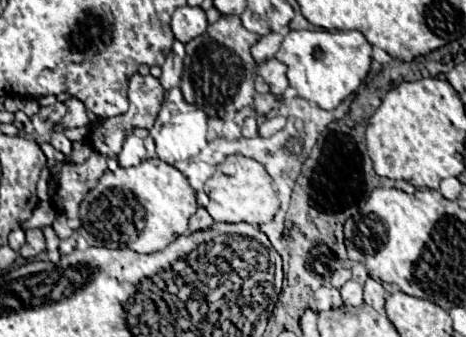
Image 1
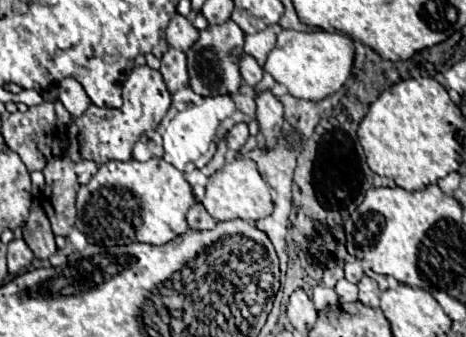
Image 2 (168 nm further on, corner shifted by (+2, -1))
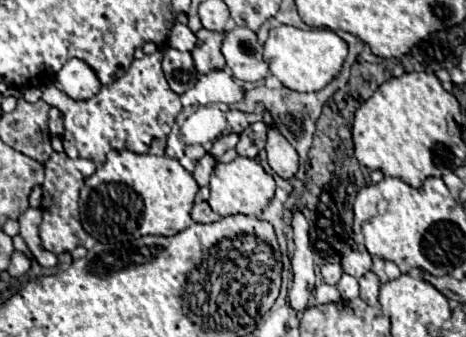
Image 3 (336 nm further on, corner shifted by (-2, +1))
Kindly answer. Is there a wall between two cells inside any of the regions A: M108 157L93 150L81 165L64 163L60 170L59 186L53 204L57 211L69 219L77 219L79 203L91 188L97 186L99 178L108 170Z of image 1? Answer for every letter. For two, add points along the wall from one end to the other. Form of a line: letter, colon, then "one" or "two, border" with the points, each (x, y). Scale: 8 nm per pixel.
A: one

